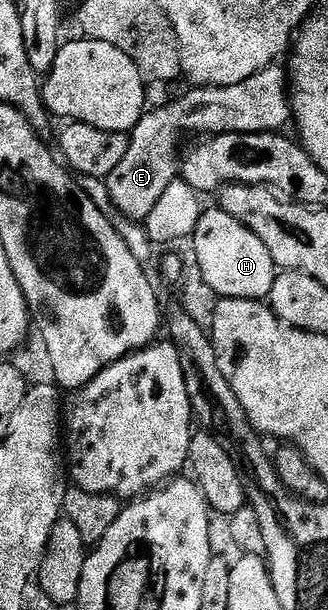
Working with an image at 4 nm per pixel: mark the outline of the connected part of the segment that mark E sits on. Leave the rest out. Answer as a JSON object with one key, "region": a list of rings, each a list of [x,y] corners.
{"region":[[[279,64],[266,66],[261,72],[249,76],[241,84],[232,86],[217,86],[214,88],[195,88],[190,91],[188,98],[183,98],[179,106],[171,102],[160,110],[144,113],[139,120],[139,125],[130,131],[131,143],[128,146],[127,155],[121,160],[115,171],[106,179],[111,182],[108,190],[111,193],[113,204],[120,209],[125,217],[134,220],[150,219],[160,209],[163,197],[171,186],[171,181],[177,178],[177,154],[175,158],[175,145],[179,142],[179,133],[182,130],[192,130],[199,136],[214,136],[217,134],[266,134],[268,132],[283,132],[293,118],[293,98],[289,93],[289,74]]]}

